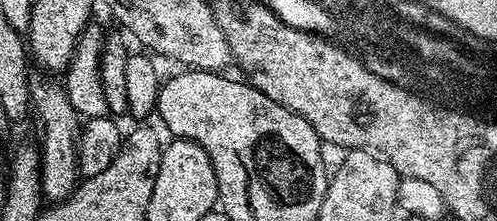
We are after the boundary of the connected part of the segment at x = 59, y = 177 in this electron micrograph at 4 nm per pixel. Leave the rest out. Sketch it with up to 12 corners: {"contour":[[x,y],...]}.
{"contour":[[65,85],[30,91],[42,129],[42,192],[62,202],[80,181],[78,117]]}

